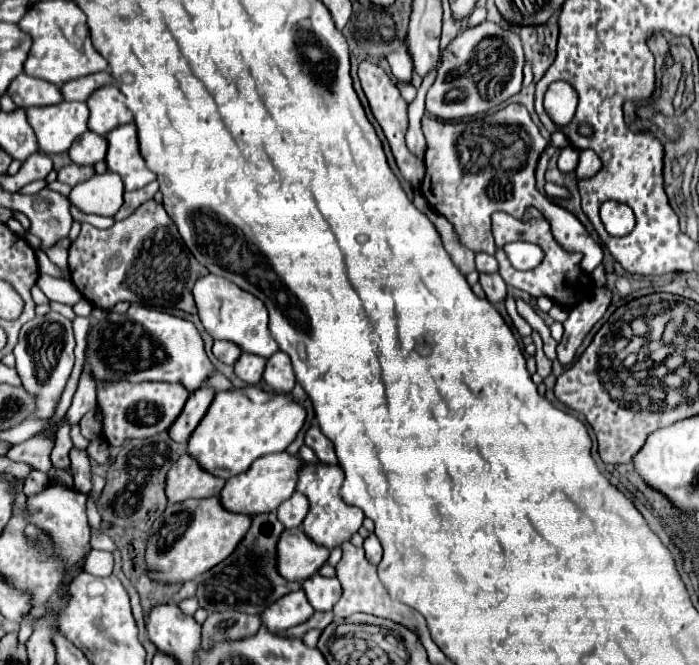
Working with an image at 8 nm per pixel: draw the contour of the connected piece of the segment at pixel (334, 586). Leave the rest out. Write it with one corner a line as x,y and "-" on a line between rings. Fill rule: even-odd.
318,573
306,579
302,583
302,589
316,611
332,611
332,607
342,595
342,587
336,577
322,577

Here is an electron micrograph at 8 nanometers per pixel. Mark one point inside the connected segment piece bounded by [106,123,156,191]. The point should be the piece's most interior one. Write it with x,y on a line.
123,157

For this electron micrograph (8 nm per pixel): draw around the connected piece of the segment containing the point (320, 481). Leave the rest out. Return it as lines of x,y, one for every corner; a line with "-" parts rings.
304,465
300,479
298,479
298,487
296,491
300,491
302,495
308,497
310,501
310,511
308,517
302,521
302,531
316,543
322,545
326,549
334,549
340,547
342,543
350,541
350,537
360,529
362,521
364,521
364,513
358,507
346,505
340,497
340,487
344,481
344,471
338,465

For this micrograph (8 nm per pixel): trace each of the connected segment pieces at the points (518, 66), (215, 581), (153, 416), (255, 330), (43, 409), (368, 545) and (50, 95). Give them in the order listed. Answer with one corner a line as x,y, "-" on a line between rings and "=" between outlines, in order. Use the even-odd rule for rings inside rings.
492,21
468,27
444,49
436,81
426,93
426,111
444,121
486,113
520,91
522,67
524,51
518,33
-
476,49
482,49
482,59
478,59
=
276,513
256,515
252,519
250,533
242,539
238,549
226,561
222,561
220,565
216,565
200,577
196,589
196,599
200,607
208,613
236,609
240,613
258,615
262,613
262,609
266,609
286,593
298,589
300,583
290,583
276,571
276,541
282,531
284,527
276,519
=
118,381
110,385
98,385
98,409
104,417
102,435
108,445
122,445
126,439
146,439
156,433
168,431
172,423
184,409
190,393
184,385
178,383
138,383
130,385
128,381
=
206,275
196,281
194,285
194,299
198,305
198,315
204,325
204,329
214,337
214,339
224,339
236,343
242,351
270,357
278,351
278,343
270,335
268,329
268,311
266,305
254,297
252,293
240,289
238,285
226,281
224,277
218,275
=
50,311
44,317
34,317
20,329
18,343
14,347
16,355
16,371
22,379
22,385
28,393
36,395
38,409
34,411
34,417
48,419
54,413
54,407
66,387
66,381
74,367
74,333
72,333
72,321
62,317
60,313
=
374,533
364,541
364,551
366,551
366,559
372,565
380,563
380,559
382,559
382,545
380,545
380,541
378,541
378,537
=
26,73
18,75
10,87
8,87
8,93
12,97
12,101
18,105
18,107
44,107
44,105
56,105
56,103
62,103
64,97
62,97
62,91
58,85
54,83
48,83
44,79
36,79
36,77
30,77

